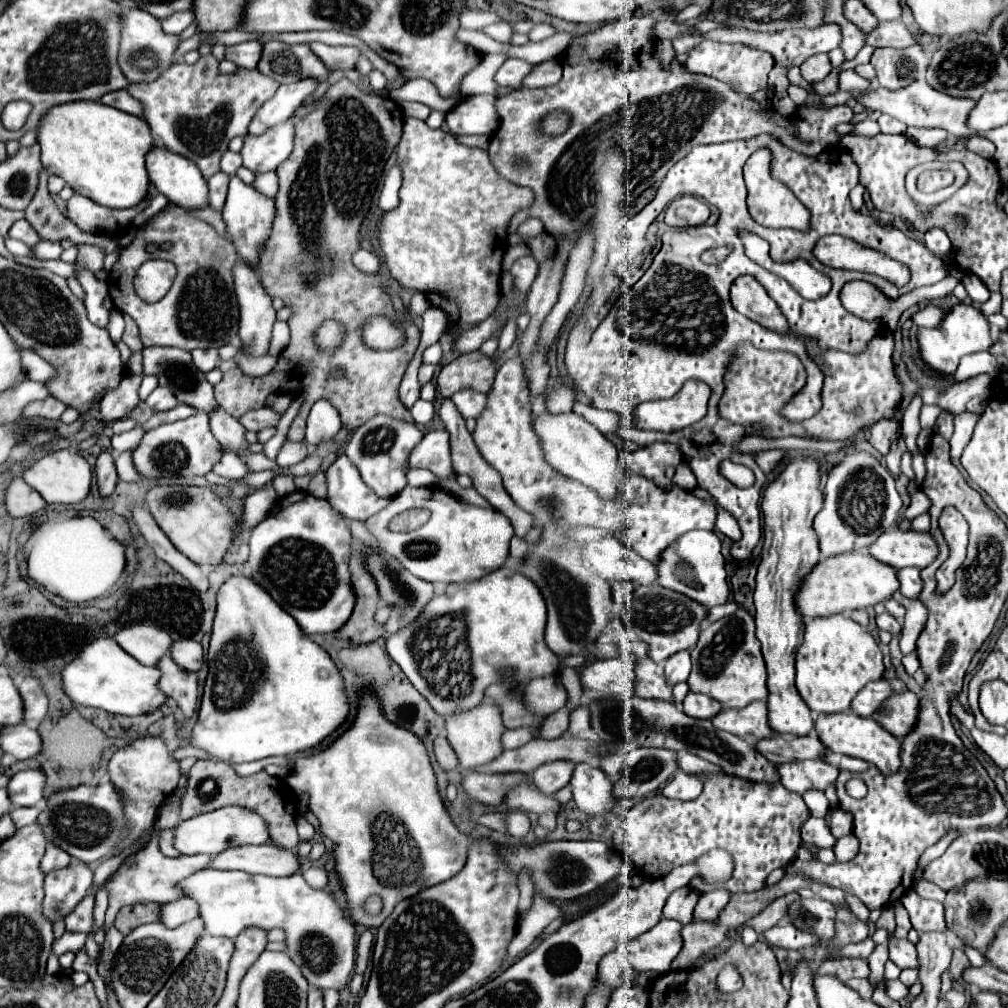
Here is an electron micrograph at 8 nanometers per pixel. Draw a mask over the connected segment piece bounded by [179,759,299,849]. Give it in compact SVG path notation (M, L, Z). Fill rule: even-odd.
M197 761L193 769L189 771L185 795L181 799L181 811L179 811L179 821L197 817L199 813L209 813L227 805L241 805L241 807L251 807L259 815L263 815L269 821L271 827L271 841L275 845L281 845L285 849L295 849L299 845L299 835L295 827L297 819L297 795L293 789L285 783L285 779L273 779L269 773L259 771L249 777L237 775L231 765L223 761Z

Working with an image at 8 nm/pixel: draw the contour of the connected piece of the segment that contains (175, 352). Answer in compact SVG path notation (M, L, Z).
M145 347L143 349L143 375L155 375L159 379L159 385L169 387L179 403L187 403L203 413L213 411L217 407L217 401L213 397L213 385L205 379L205 373L197 371L191 353L177 349L177 347Z

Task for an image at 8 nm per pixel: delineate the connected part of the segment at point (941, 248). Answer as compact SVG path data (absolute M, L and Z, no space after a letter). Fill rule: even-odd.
M931 229L929 233L925 233L925 247L935 255L935 257L947 257L947 253L951 251L951 241L945 235L945 231L941 229Z

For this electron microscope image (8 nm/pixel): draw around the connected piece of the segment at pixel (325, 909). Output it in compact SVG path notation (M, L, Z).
M205 869L181 883L189 897L197 899L201 907L201 919L205 921L205 929L209 935L229 937L235 939L241 931L249 927L259 927L263 931L269 929L283 929L285 931L285 953L293 959L293 963L303 971L303 977L309 983L317 983L321 989L343 989L349 983L349 977L355 969L357 959L357 927L347 917L347 913L339 907L335 897L325 889L313 889L307 885L301 873L291 877L267 877L267 875L249 875L243 871L219 871L219 869Z

